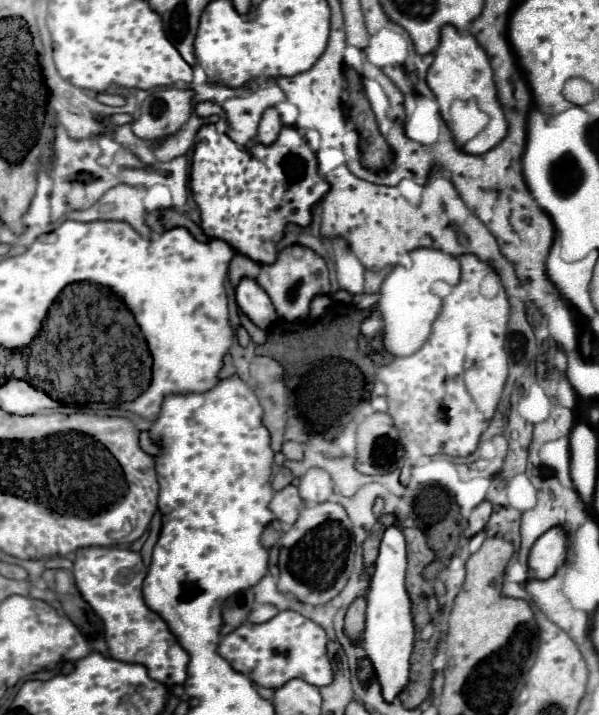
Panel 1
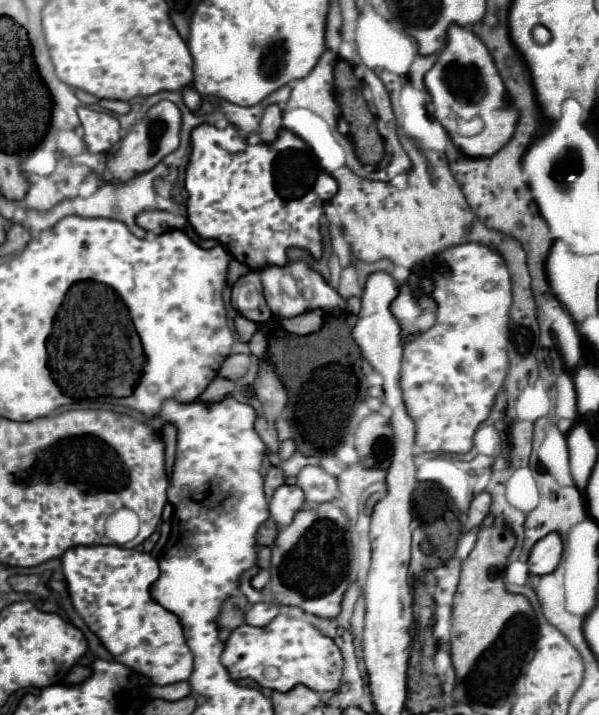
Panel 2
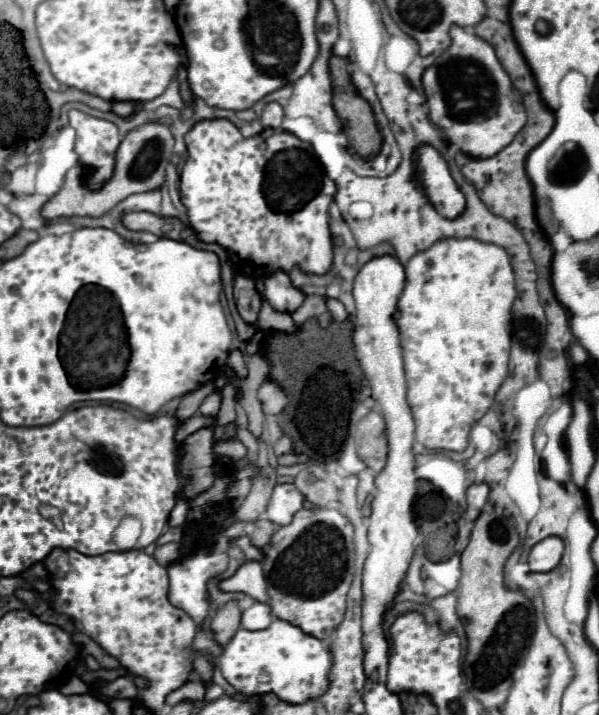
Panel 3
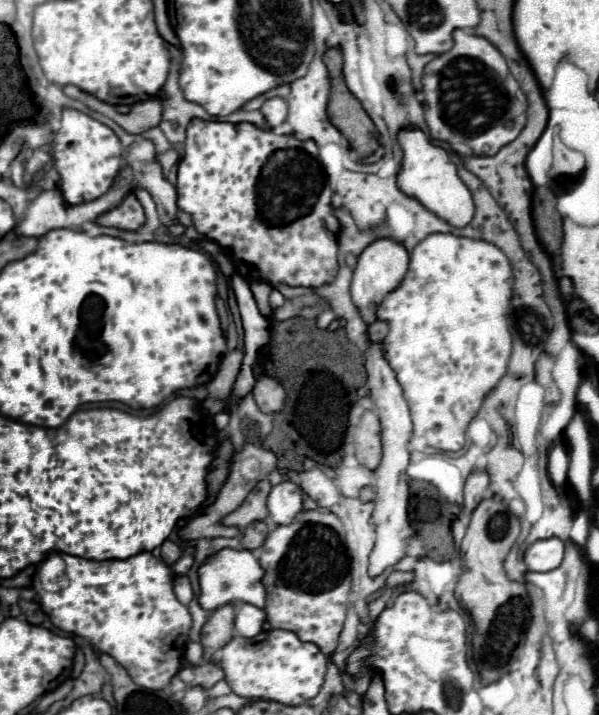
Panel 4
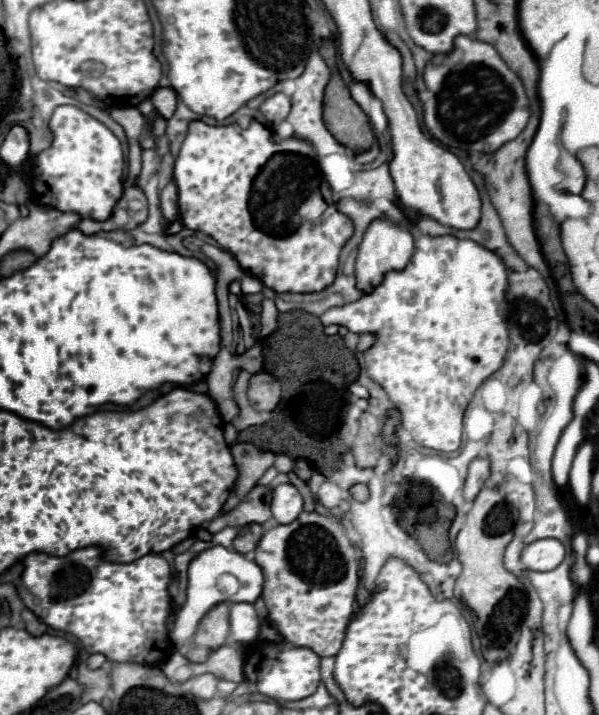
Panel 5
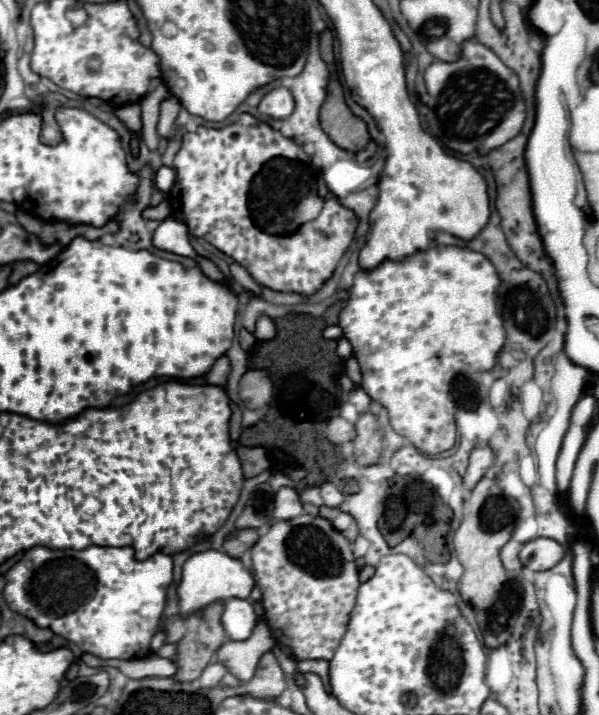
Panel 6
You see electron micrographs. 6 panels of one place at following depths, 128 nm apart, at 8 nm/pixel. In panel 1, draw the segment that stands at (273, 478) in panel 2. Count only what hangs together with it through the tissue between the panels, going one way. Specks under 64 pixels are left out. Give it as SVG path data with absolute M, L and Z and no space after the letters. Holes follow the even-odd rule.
M282 468L276 476L274 476L274 482L272 482L272 488L274 490L282 490L284 486L288 486L288 484L292 484L292 472L288 470L288 468Z

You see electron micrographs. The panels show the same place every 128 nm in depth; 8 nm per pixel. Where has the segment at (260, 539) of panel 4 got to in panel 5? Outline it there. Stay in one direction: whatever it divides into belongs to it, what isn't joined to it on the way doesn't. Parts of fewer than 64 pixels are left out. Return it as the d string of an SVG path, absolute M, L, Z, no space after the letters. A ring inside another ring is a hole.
M250 524L246 528L240 530L240 536L234 540L234 548L240 552L240 554L246 554L250 550L256 548L256 544L260 542L262 538L262 526L260 524Z

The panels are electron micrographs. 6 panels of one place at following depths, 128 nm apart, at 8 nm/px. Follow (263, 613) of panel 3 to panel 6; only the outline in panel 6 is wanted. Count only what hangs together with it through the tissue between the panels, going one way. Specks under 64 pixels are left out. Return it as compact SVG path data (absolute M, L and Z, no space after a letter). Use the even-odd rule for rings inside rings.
M240 598L226 600L222 624L230 640L246 640L252 634L256 622L258 622L258 616L250 600L240 600Z

